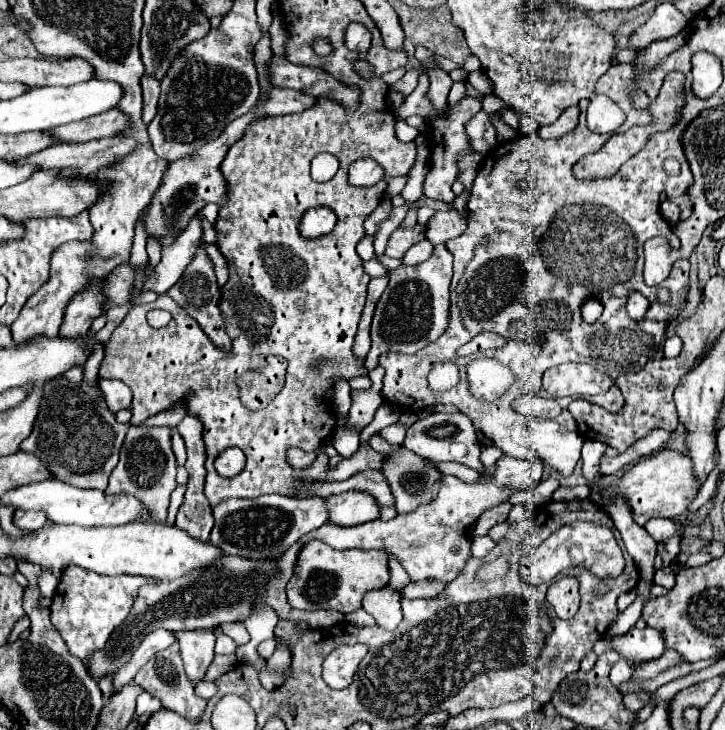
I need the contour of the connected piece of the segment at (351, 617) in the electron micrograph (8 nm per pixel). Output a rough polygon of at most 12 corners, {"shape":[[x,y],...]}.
{"shape":[[365,610],[345,614],[345,620],[359,627],[373,626],[375,618]]}

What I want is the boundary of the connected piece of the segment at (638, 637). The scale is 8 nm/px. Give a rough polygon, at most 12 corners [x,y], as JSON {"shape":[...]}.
{"shape":[[647,626],[615,640],[601,638],[593,652],[615,650],[629,666],[657,660],[665,646]]}

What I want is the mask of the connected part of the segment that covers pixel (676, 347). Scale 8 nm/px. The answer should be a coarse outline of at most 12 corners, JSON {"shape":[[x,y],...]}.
{"shape":[[669,336],[663,346],[665,358],[681,352],[681,338]]}

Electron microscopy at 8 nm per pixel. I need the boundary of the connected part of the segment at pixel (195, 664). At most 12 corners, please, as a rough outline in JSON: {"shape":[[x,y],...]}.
{"shape":[[211,630],[179,632],[181,658],[193,684],[213,662]]}

